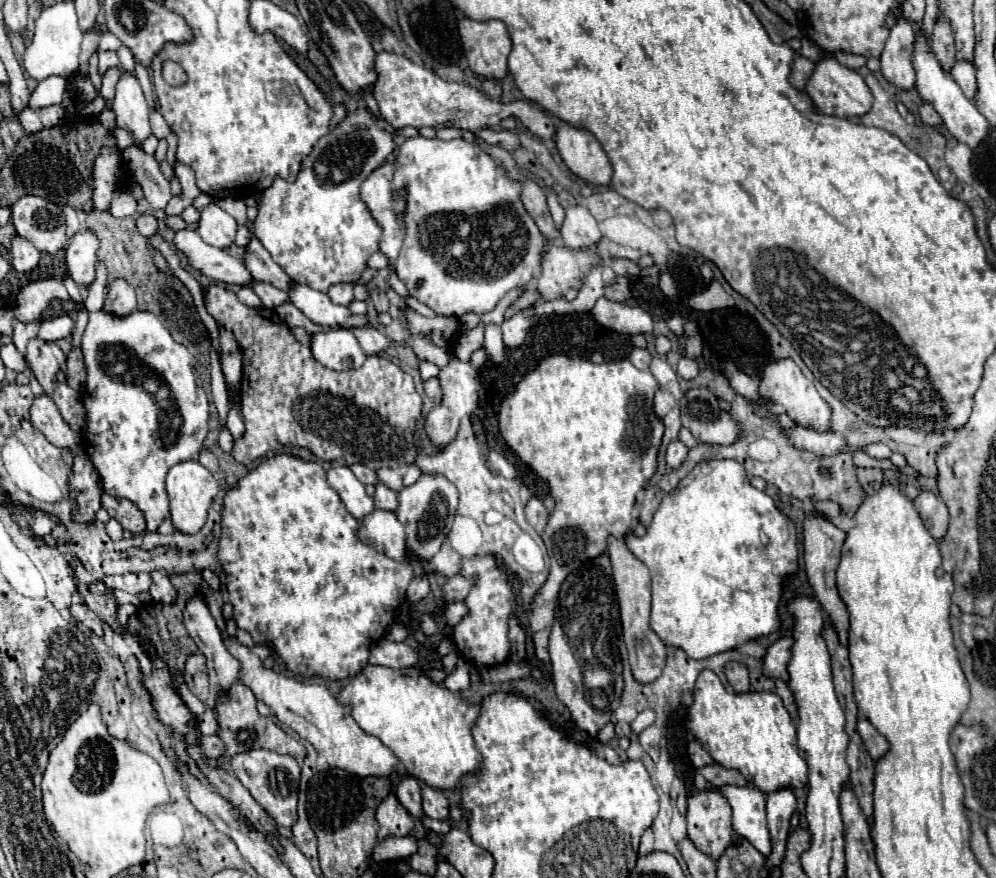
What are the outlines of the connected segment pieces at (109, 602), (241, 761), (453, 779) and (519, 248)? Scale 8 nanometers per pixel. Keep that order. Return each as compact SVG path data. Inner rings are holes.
M71 560L71 568L73 568L73 576L77 582L77 592L83 596L83 604L93 610L103 622L107 622L115 632L123 634L123 630L119 628L117 620L115 620L115 602L113 596L109 592L109 588L99 582L93 574L89 574L79 560Z
M247 750L229 758L229 772L241 780L251 796L265 808L265 812L277 822L279 828L291 828L297 820L297 790L301 768L293 756L283 756L273 750Z
M367 664L357 676L349 680L349 684L339 692L337 700L341 704L351 706L351 714L359 728L375 738L379 738L387 748L397 756L399 763L407 774L415 776L417 780L425 782L427 786L439 790L455 790L461 786L461 778L465 774L481 774L481 754L473 742L473 726L481 714L481 704L465 704L455 692L441 688L439 684L431 682L421 670L417 668L385 668L385 666L371 666Z
M417 136L399 146L393 164L395 174L391 188L403 190L405 196L405 212L401 218L405 238L395 262L395 272L413 298L429 306L435 314L461 318L467 312L479 316L491 312L513 288L535 286L533 282L539 280L543 270L545 240L521 202L523 182L509 178L491 154L463 138L445 142Z

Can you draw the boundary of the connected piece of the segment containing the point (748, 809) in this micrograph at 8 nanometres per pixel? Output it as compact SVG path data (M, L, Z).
M723 786L717 788L733 810L735 844L747 840L763 856L771 852L769 830L765 824L765 794L755 786Z

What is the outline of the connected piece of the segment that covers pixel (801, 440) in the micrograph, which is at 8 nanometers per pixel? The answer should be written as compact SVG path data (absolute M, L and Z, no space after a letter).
M791 428L789 430L789 440L793 446L799 446L799 448L805 448L805 450L811 450L811 452L843 452L845 450L845 440L841 440L837 434L833 432L815 432L815 430L809 430L809 428Z

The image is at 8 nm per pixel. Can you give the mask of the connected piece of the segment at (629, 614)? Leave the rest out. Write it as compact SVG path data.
M609 538L607 552L611 556L611 566L613 566L613 580L615 580L615 590L617 590L617 600L619 600L619 610L621 610L621 626L623 626L623 642L627 646L629 654L629 664L633 678L641 684L651 684L655 682L667 660L667 648L659 640L659 636L651 630L649 626L649 610L651 610L651 578L649 570L645 568L643 562L639 562L631 550L627 548L625 542L619 542L617 538Z

